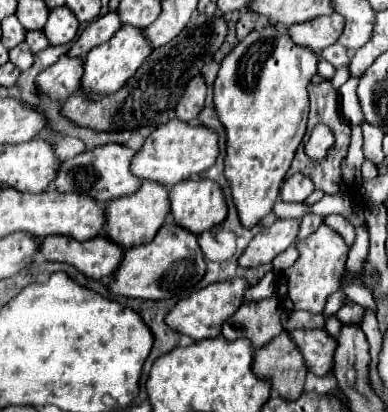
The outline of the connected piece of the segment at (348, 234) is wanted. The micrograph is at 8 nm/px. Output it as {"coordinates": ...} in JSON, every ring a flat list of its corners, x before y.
{"coordinates":[[331,214,324,217,323,222,342,235,348,247,352,247,355,230,352,224,341,215]]}

